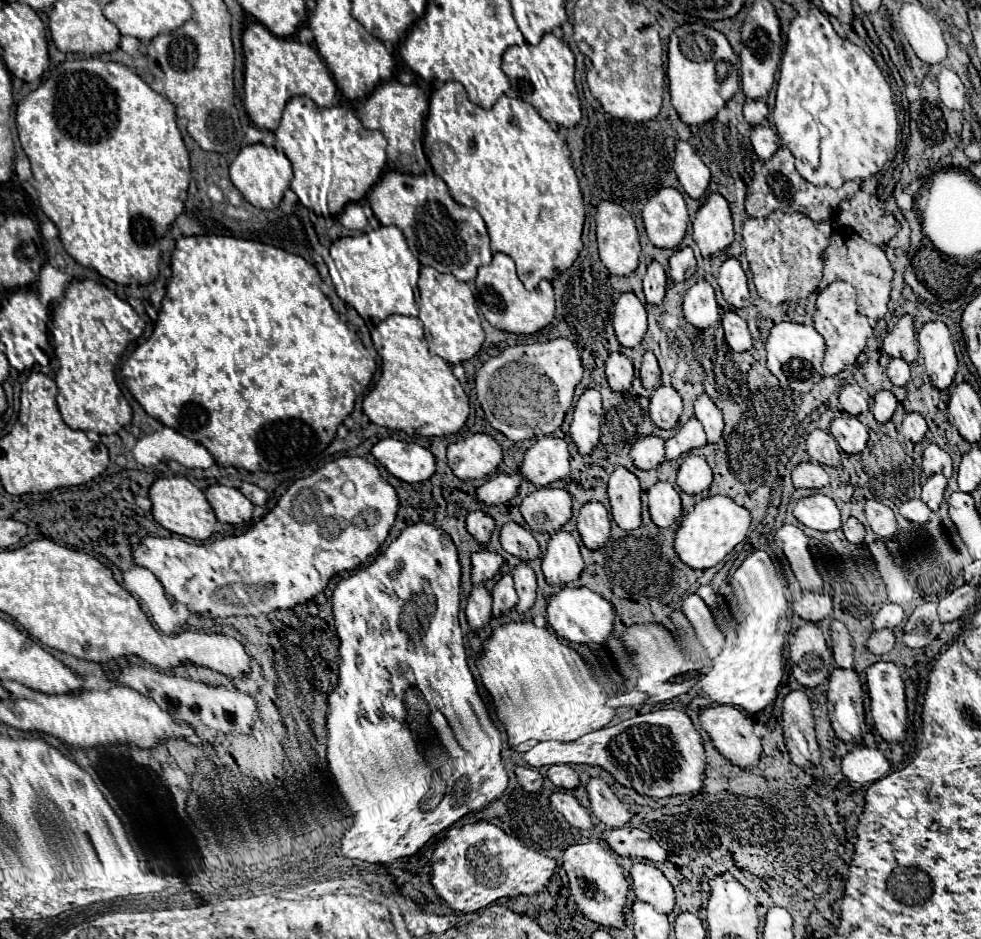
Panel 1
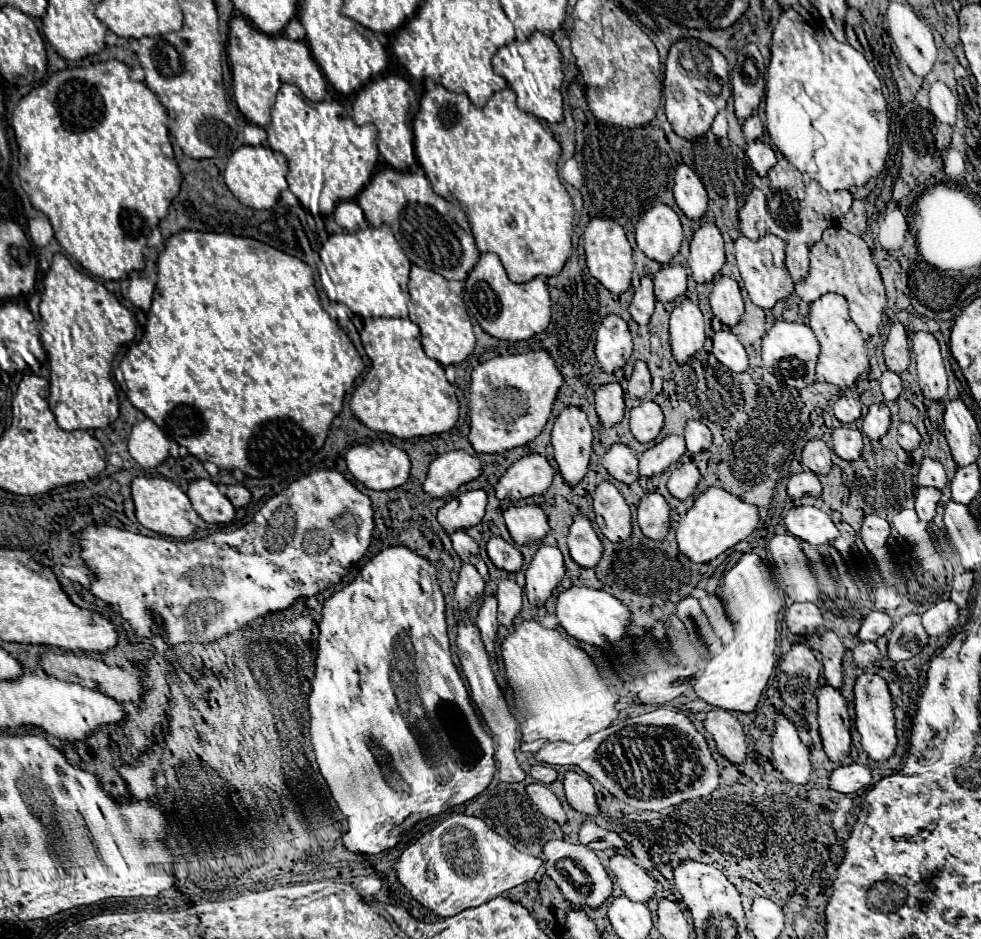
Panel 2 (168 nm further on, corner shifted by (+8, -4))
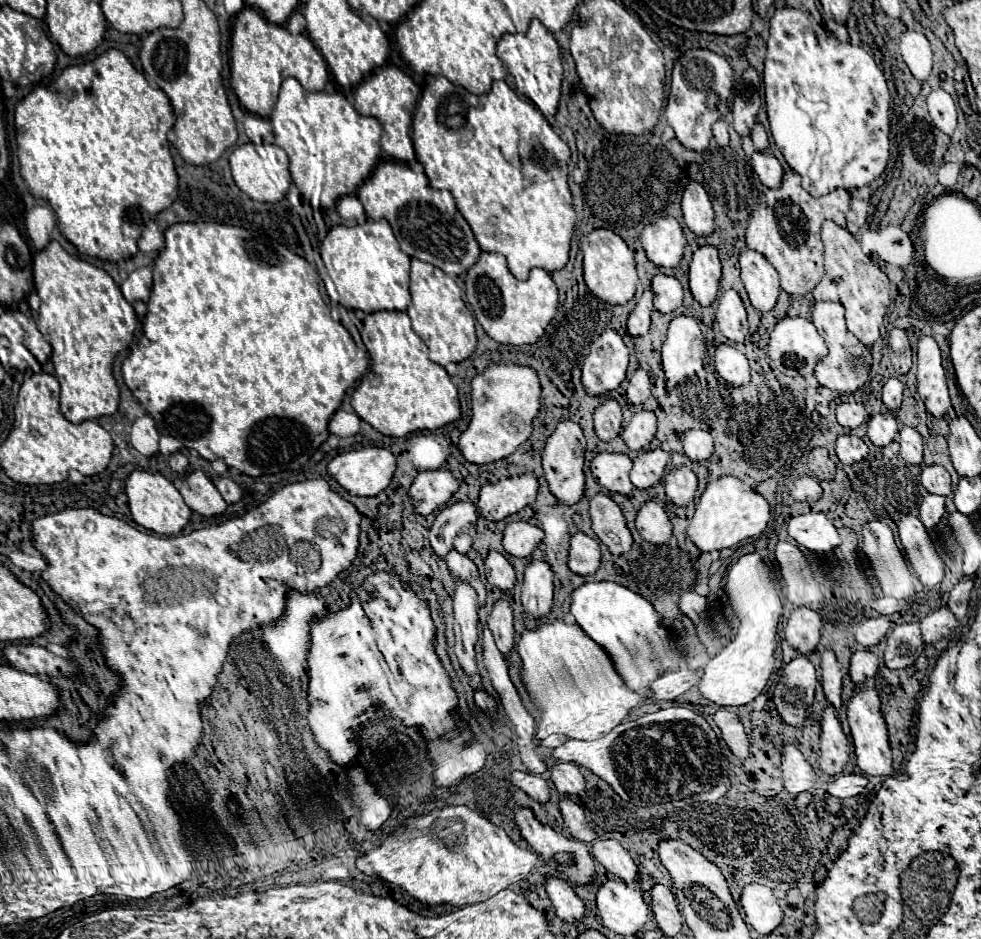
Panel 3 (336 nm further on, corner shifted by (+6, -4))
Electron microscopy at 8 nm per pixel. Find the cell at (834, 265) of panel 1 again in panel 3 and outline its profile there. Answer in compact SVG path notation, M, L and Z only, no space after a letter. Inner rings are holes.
M831 220L823 222L821 240L825 246L825 276L813 290L815 300L839 302L845 308L845 320L849 332L853 332L867 348L879 340L883 326L883 316L889 306L889 278L887 274L871 262L869 256L861 252L859 242L853 234Z

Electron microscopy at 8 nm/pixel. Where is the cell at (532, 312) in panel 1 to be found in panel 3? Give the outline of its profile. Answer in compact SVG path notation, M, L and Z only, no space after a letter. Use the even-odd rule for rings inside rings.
M481 252L477 264L473 264L473 268L467 270L465 294L483 330L495 342L513 346L537 342L545 334L547 324L555 318L559 304L559 292L549 272L533 268L529 278L521 282L509 272L503 254L489 254L489 252Z

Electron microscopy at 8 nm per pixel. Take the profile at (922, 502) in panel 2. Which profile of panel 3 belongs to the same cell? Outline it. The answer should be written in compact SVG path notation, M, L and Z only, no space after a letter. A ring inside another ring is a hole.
M929 494L923 498L923 502L919 506L919 518L927 530L935 528L943 514L945 514L945 498L943 496Z

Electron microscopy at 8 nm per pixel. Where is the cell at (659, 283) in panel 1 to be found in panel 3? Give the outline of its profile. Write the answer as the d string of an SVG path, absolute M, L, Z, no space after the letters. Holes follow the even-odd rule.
M645 290L629 316L627 334L629 336L645 336L649 330L649 324L651 324L651 312L653 312L653 292Z

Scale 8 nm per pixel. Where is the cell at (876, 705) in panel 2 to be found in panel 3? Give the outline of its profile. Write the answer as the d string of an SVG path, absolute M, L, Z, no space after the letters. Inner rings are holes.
M859 688L853 698L847 704L847 720L853 736L853 746L855 746L855 758L857 766L861 768L863 774L867 776L891 776L893 774L893 764L891 764L891 746L889 746L889 736L887 736L887 726L885 718L881 712L879 696L875 688Z

